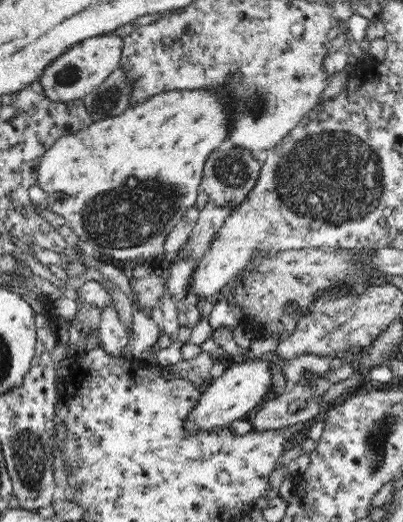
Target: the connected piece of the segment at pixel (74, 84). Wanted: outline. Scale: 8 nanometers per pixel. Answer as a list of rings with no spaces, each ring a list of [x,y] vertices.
[[[114,33],[91,37],[72,46],[43,70],[38,81],[45,97],[51,102],[66,103],[83,100],[97,88],[115,69],[119,69],[123,39]]]

